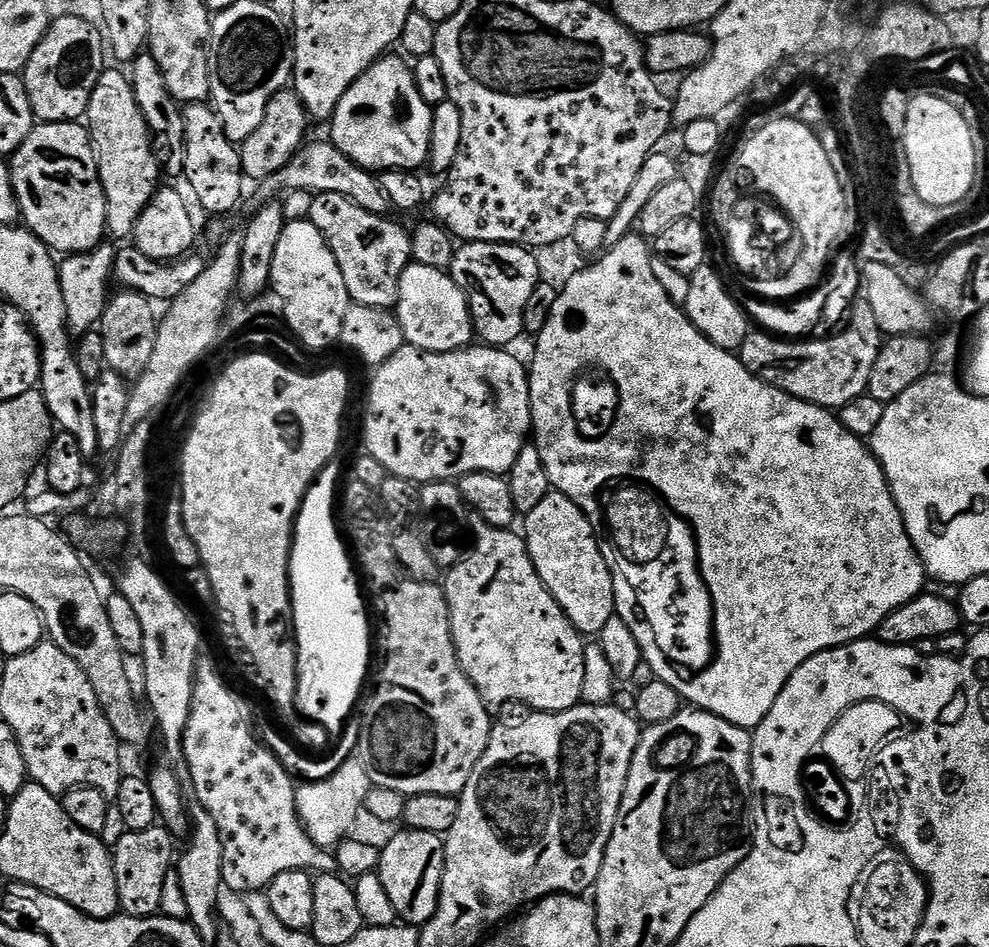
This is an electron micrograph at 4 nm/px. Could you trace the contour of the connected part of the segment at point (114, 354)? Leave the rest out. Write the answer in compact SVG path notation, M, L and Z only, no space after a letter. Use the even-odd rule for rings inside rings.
M131 290L119 291L118 295L115 293L109 299L107 309L98 325L98 330L103 334L103 350L106 353L105 367L118 373L123 379L137 379L144 372L152 357L159 325L158 314L155 314L154 308L153 301L149 300L147 296Z

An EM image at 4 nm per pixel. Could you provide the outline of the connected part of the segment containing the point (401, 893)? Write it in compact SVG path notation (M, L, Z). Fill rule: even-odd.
M403 830L388 845L380 848L379 873L386 895L396 911L397 921L408 926L423 926L434 918L444 873L445 837Z

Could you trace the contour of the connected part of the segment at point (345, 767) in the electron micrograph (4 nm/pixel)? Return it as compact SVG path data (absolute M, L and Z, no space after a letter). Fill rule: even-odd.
M350 756L332 776L304 784L296 792L300 820L316 845L324 850L334 848L351 833L349 831L362 814L366 796L374 786L369 778L369 772L359 757Z

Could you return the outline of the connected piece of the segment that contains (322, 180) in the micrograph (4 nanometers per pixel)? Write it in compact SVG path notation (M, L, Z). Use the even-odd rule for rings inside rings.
M324 140L318 141L317 144L305 143L304 147L294 154L294 158L290 158L290 162L286 162L286 166L278 170L278 174L263 181L259 185L261 201L272 202L281 194L298 190L306 190L313 194L342 194L342 198L350 198L350 202L362 206L362 210L370 210L370 214L388 216L390 205L379 179L367 168L358 166L350 158L346 158L346 154L342 154L342 150L338 150L335 144Z

